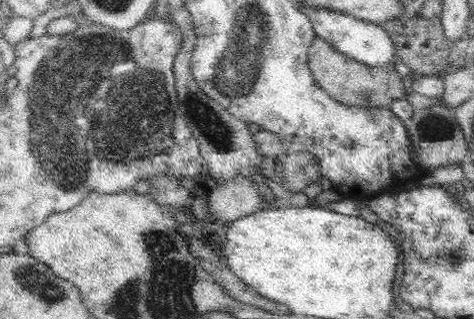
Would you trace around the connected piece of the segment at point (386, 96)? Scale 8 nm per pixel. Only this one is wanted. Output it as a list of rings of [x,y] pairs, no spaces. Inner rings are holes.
[[[320,35],[312,39],[308,50],[308,68],[312,71],[318,86],[344,106],[388,108],[396,99],[406,99],[411,90],[404,89],[403,81],[394,66],[372,68],[337,52]]]

